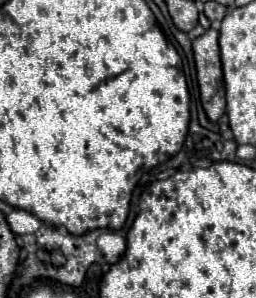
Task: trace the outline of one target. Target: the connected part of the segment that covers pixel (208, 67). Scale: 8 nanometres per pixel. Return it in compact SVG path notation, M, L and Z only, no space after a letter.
M206 30L198 36L192 44L194 60L196 60L196 74L198 74L198 88L200 88L200 102L210 122L218 122L226 108L226 90L222 78L222 64L220 64L220 48L218 48L218 32Z

